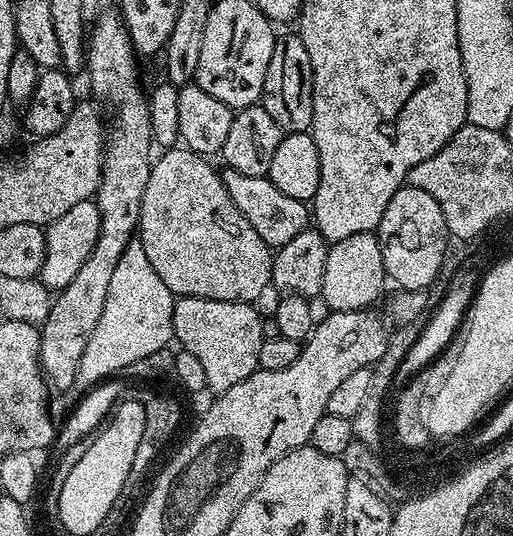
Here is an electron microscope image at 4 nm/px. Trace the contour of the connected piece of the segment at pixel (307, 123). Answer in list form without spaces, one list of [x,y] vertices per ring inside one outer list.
[[[298,34],[292,36],[277,35],[274,54],[270,54],[270,66],[266,66],[266,82],[262,86],[259,103],[278,122],[281,133],[306,132],[312,127],[314,114],[314,82],[312,81],[312,67],[310,66],[310,53],[306,50],[306,42]]]

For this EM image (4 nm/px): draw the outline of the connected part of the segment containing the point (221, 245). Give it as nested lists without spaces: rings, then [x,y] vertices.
[[[183,146],[161,151],[153,159],[150,179],[146,181],[146,191],[142,193],[138,243],[142,250],[146,250],[146,258],[150,258],[154,274],[166,282],[173,297],[197,296],[211,300],[256,302],[264,291],[269,291],[274,252],[266,242],[262,242],[262,238],[258,238],[258,230],[246,222],[242,210],[234,206],[234,198],[230,198],[226,190],[223,175],[218,168],[216,172],[212,163],[209,157]]]

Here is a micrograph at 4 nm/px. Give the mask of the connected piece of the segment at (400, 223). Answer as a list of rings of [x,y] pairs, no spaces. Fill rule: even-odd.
[[[409,186],[400,188],[386,205],[382,222],[376,227],[374,235],[382,246],[385,277],[391,283],[393,280],[397,289],[422,291],[432,288],[431,284],[444,264],[444,255],[450,243],[442,208],[434,197],[426,194],[425,190]]]

